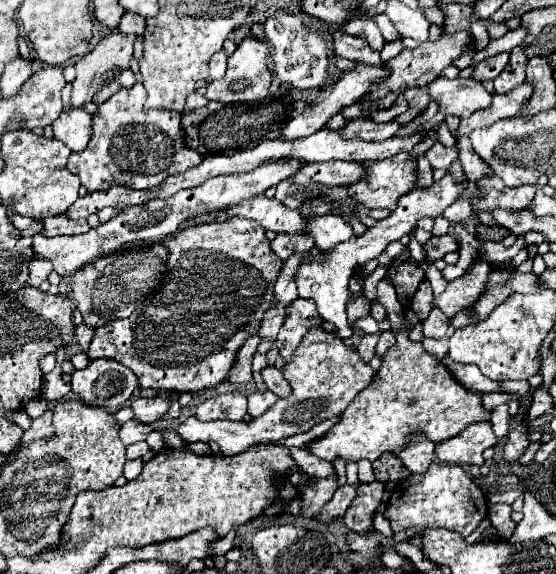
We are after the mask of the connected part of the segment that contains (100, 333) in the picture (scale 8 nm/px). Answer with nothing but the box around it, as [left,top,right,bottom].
[87,219,283,393]

